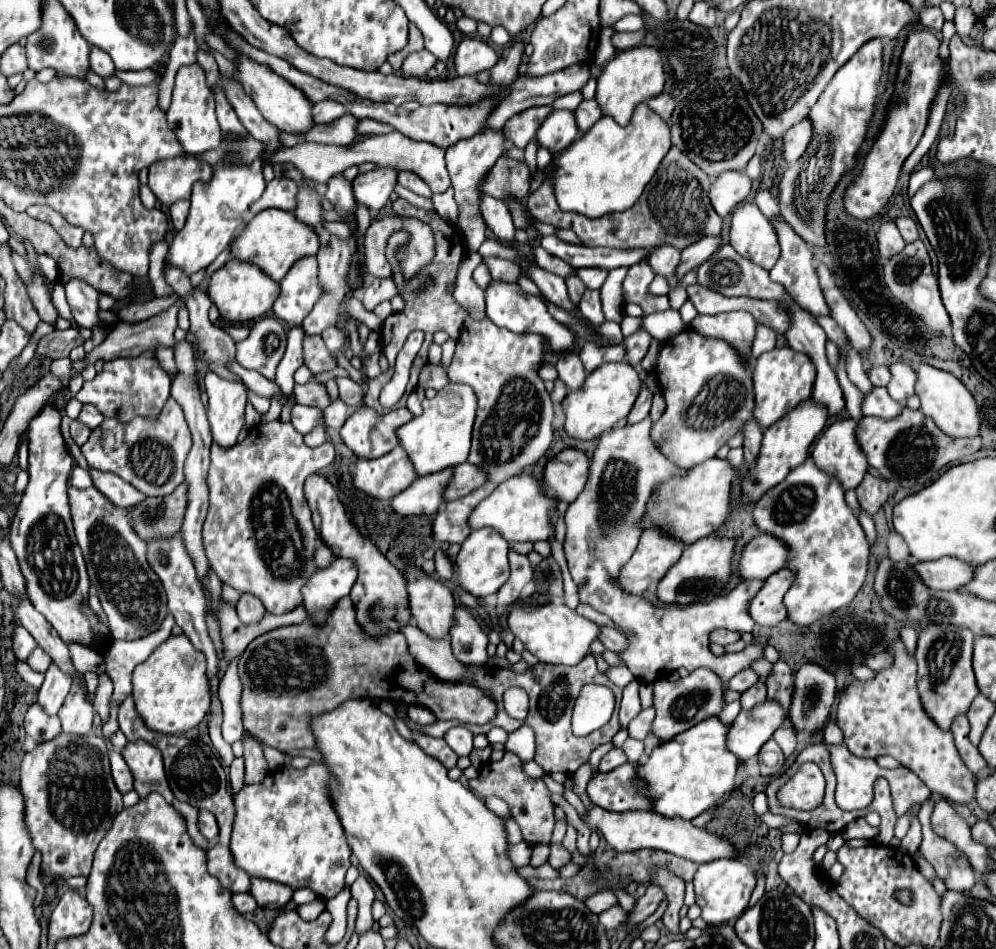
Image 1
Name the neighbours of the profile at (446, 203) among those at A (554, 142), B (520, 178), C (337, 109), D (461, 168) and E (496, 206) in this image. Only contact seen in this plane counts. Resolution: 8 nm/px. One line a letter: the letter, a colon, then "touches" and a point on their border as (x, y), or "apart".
A: apart
B: apart
C: apart
D: touches (456, 204)
E: apart

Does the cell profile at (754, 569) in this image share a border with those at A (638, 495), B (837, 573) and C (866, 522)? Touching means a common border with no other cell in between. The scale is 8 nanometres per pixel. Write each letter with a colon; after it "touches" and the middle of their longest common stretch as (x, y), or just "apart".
A: touches (753, 578)
B: touches (782, 542)
C: apart

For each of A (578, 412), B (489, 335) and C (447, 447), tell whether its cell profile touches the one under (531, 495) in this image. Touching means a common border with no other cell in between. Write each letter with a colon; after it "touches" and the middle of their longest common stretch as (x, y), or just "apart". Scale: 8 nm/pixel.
A: apart
B: touches (489, 495)
C: apart

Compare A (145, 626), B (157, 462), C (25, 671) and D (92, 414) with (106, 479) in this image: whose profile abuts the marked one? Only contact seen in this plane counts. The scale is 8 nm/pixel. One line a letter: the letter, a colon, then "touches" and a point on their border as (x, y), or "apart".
A: touches (109, 499)
B: touches (121, 479)
C: apart
D: apart

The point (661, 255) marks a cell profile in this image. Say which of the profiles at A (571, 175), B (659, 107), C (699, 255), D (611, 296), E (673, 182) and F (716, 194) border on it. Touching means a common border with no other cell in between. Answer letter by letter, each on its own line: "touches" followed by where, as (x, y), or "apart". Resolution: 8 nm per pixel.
A: apart
B: apart
C: touches (676, 268)
D: apart
E: touches (668, 243)
F: apart

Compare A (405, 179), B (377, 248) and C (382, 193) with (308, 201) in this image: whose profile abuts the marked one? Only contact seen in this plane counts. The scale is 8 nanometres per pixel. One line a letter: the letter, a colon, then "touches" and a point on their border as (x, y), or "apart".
A: apart
B: apart
C: apart

